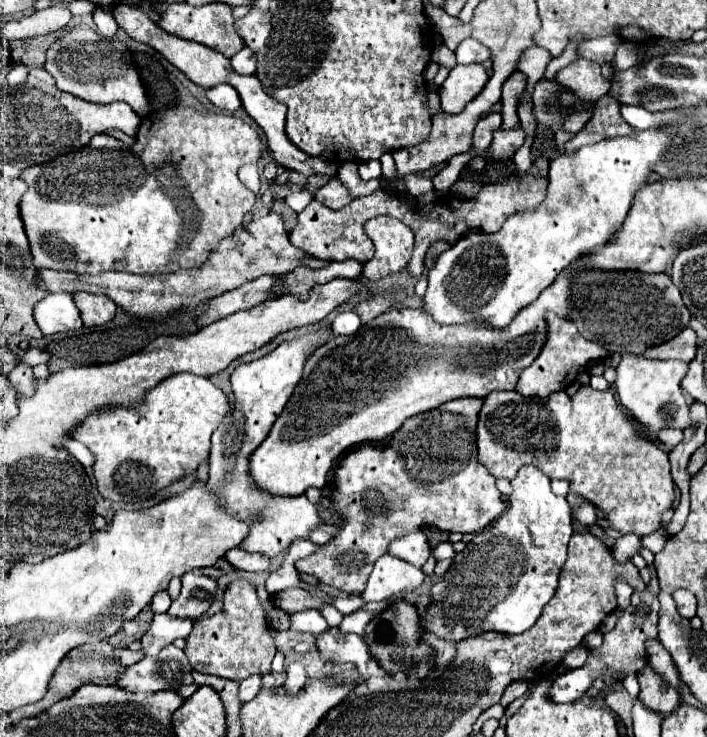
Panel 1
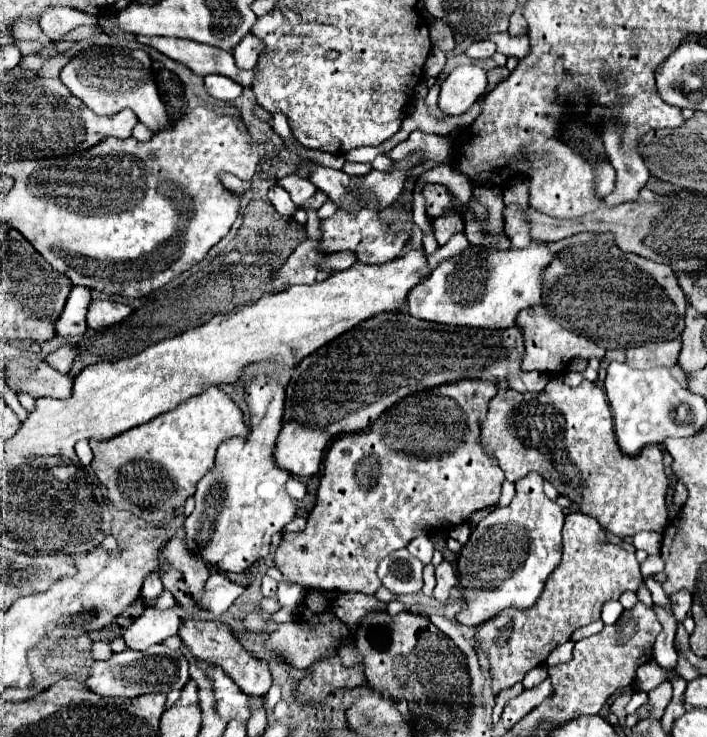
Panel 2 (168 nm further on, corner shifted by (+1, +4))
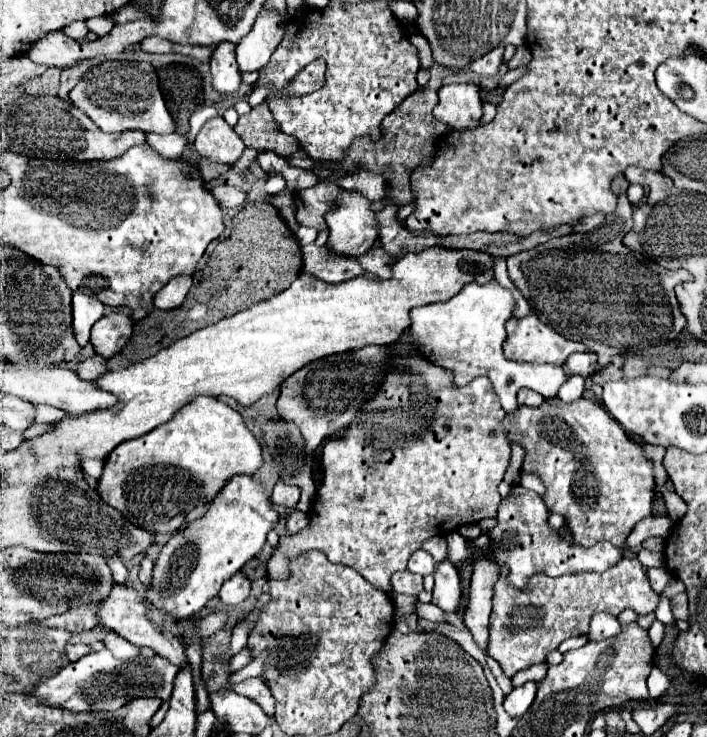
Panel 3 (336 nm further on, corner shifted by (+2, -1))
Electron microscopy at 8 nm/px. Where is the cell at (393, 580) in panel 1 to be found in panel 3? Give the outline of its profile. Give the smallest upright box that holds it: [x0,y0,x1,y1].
[391,570,423,596]

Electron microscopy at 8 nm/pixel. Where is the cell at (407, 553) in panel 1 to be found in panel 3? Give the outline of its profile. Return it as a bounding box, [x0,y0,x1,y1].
[407,550,435,576]

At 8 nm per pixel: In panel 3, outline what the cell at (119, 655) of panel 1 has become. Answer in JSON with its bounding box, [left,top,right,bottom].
[65,644,89,662]

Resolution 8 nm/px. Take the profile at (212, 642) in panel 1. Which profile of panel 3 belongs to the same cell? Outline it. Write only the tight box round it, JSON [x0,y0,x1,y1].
[233,678,275,716]

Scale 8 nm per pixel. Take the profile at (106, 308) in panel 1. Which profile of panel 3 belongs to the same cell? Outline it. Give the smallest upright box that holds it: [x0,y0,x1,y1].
[91,312,133,358]

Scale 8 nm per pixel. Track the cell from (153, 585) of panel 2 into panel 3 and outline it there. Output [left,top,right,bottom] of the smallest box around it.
[139,556,153,584]

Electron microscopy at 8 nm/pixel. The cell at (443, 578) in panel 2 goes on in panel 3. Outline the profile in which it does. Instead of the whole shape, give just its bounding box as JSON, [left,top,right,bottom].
[433,560,461,612]

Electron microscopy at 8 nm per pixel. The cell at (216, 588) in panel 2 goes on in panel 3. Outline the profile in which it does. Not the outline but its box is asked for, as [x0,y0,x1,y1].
[219,570,251,604]

